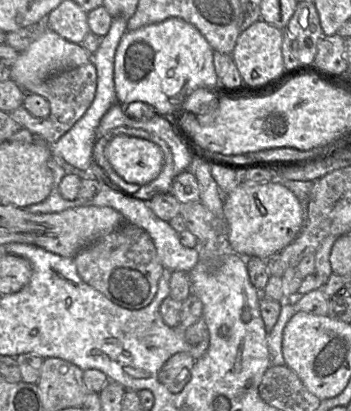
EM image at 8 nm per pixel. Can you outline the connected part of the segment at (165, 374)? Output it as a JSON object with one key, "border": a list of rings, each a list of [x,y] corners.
{"border":[[[186,352],[170,357],[158,372],[158,380],[170,392],[179,393],[188,383],[196,360]]]}

